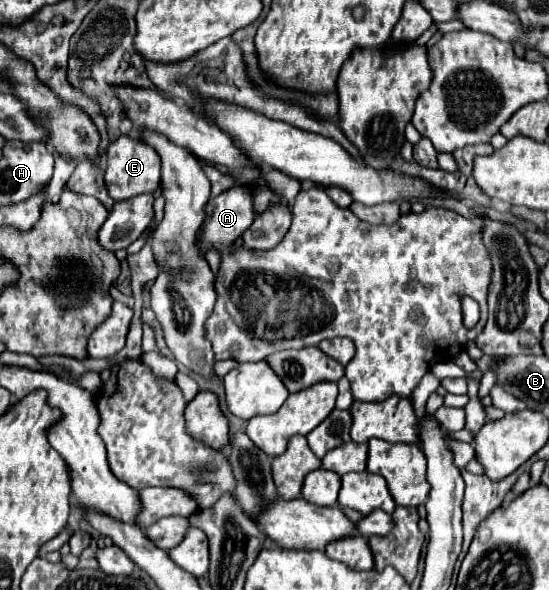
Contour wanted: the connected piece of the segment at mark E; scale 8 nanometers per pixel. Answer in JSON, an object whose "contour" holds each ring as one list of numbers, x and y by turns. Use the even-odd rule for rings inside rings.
{"contour":[[119,137,115,143,107,147,107,171,105,171,105,187,111,199,129,199,143,193,155,193,161,185,161,163,155,151,143,145,139,139]]}

